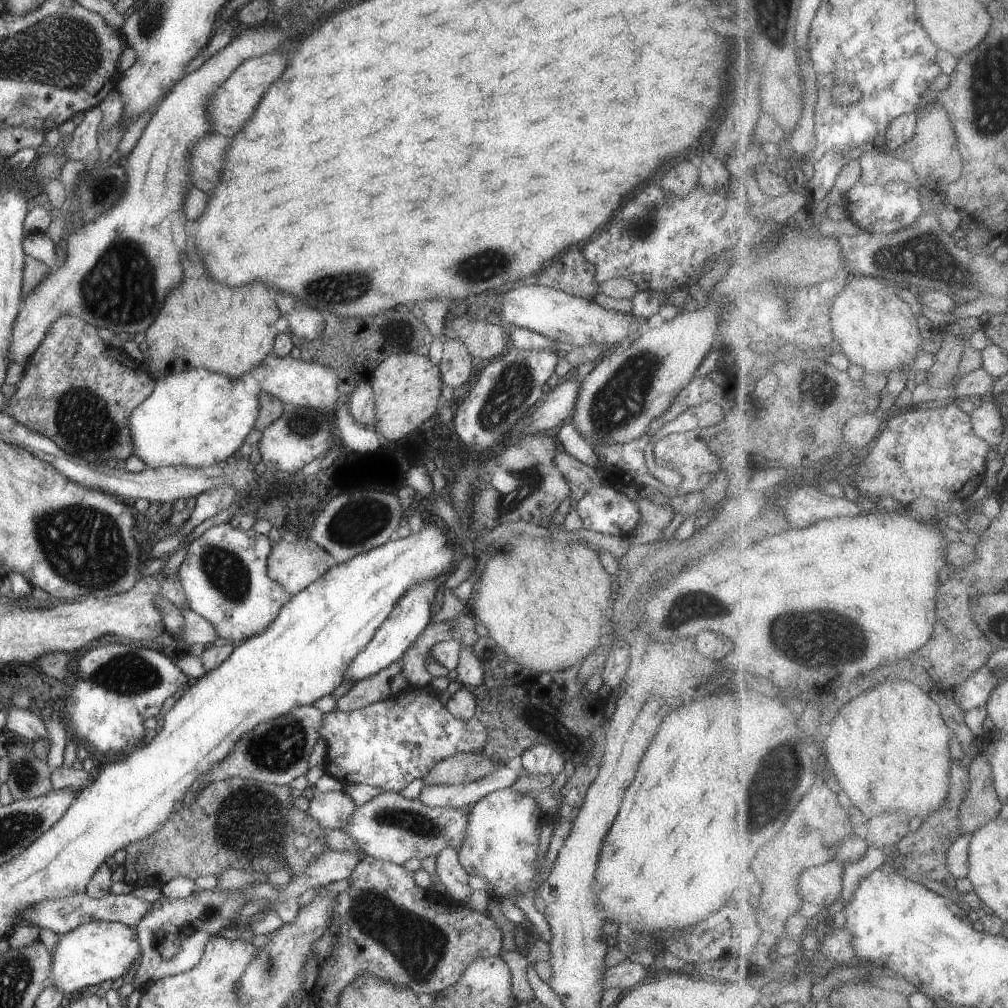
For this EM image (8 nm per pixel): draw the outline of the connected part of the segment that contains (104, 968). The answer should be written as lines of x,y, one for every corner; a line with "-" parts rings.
92,921
59,938
48,985
59,988
65,996
84,986
94,986
104,980
117,984
141,957
141,944
134,929
117,922

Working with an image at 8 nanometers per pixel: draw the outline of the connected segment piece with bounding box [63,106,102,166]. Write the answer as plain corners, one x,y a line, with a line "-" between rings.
94,107
85,112
85,117
70,136
70,142
63,148
68,158
84,160
89,166
101,164
99,160
98,130
101,128
102,110

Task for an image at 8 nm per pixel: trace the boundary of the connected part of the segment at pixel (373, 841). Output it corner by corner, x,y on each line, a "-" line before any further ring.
385,791
357,807
341,830
349,834
350,840
353,839
358,845
358,850
360,846
370,857
403,865
412,858
436,858
448,847
458,852
469,826
467,816
464,809
429,807
418,799
407,799
399,792

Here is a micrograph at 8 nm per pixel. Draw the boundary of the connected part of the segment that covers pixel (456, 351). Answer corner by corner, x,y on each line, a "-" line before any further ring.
443,338
443,355
438,364
443,384
458,388
472,380
476,362
469,348
459,340

